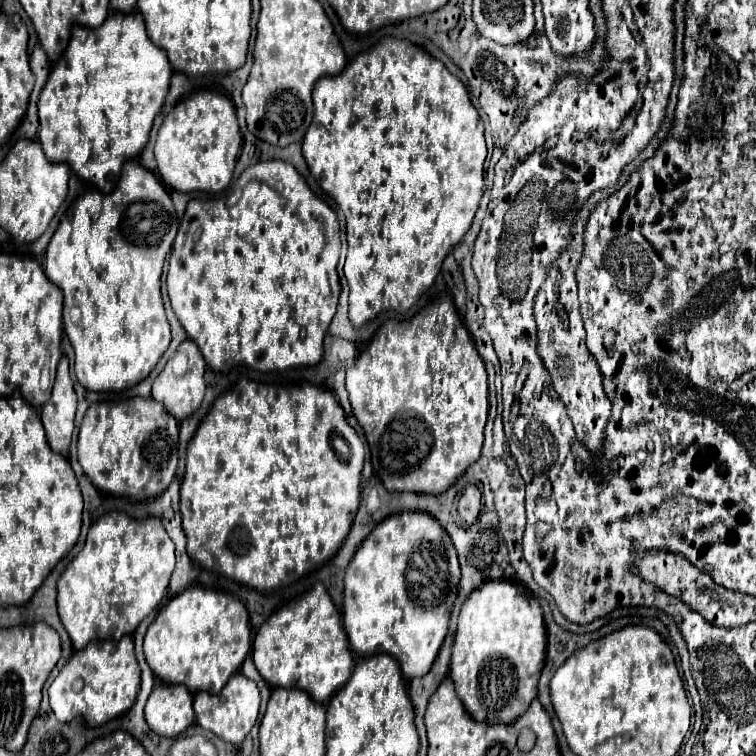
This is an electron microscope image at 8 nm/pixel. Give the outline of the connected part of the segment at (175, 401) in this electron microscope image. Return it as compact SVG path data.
M185 340L179 346L189 358L189 366L183 374L175 374L171 362L165 364L163 372L153 382L153 398L163 402L167 412L179 422L189 418L203 402L205 396L205 360L193 340Z

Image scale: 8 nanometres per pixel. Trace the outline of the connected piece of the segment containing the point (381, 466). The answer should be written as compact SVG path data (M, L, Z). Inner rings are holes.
M449 296L439 298L407 322L387 320L347 368L347 392L353 416L369 442L373 470L387 490L443 494L479 458L489 410L487 372Z

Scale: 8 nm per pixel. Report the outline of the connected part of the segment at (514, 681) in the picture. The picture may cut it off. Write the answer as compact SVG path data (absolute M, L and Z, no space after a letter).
M489 580L473 590L461 606L449 670L471 718L489 726L515 722L537 698L545 648L547 632L535 596L529 598L509 580Z

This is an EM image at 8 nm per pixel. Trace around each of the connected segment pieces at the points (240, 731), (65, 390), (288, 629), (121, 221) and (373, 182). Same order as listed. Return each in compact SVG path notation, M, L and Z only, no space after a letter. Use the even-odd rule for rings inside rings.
M241 672L233 674L231 680L223 686L223 692L219 694L207 694L207 692L199 692L195 696L195 714L197 714L197 724L213 734L217 734L219 738L223 738L225 742L231 744L241 744L245 740L245 736L251 732L253 724L257 722L259 716L259 704L261 704L261 696L259 696L259 688L255 686L253 680L245 678Z
M63 356L57 368L51 400L47 406L39 410L51 450L63 456L67 456L67 448L73 436L75 408L77 408L77 394L73 390L73 380L69 374L69 362Z
M321 584L263 622L253 642L253 660L269 686L299 688L319 704L325 704L343 688L353 670L353 656L343 632L341 614Z
M129 160L123 166L123 174L121 174L119 186L113 192L101 194L99 190L89 190L87 194L83 194L67 210L67 214L59 222L59 228L53 234L53 238L51 238L49 246L47 246L47 252L45 252L45 274L65 294L63 328L65 328L65 334L69 336L69 340L73 344L73 350L75 350L75 376L77 376L77 380L79 380L79 384L83 388L93 390L93 392L107 392L107 390L125 390L125 388L131 388L131 386L139 384L141 380L145 380L149 376L149 372L155 368L155 364L159 362L159 358L167 350L167 346L171 342L171 332L169 332L169 322L167 322L167 316L165 316L161 292L159 292L159 288L161 288L161 280L159 278L161 278L161 272L163 272L163 262L165 262L167 254L171 252L177 228L179 228L179 220L177 220L177 214L175 214L169 190L163 186L163 182L159 182L159 178L153 172L145 170L141 164L137 164L133 160Z
M383 38L371 52L359 54L355 60L351 60L345 70L339 76L325 76L319 80L313 88L313 108L315 116L311 122L311 128L307 130L303 138L303 158L315 176L317 184L337 202L337 206L343 210L347 220L347 260L345 260L345 278L349 282L349 320L355 324L355 328L361 328L365 322L375 318L381 310L393 308L397 312L407 312L419 296L433 284L435 276L441 270L441 264L445 256L451 252L455 244L461 242L461 238L471 228L473 216L479 208L481 196L483 196L483 162L487 156L485 148L485 136L483 136L483 122L475 110L475 106L469 100L469 94L463 86L463 82L453 76L443 62L435 60L429 52L423 48L399 40L399 38Z

